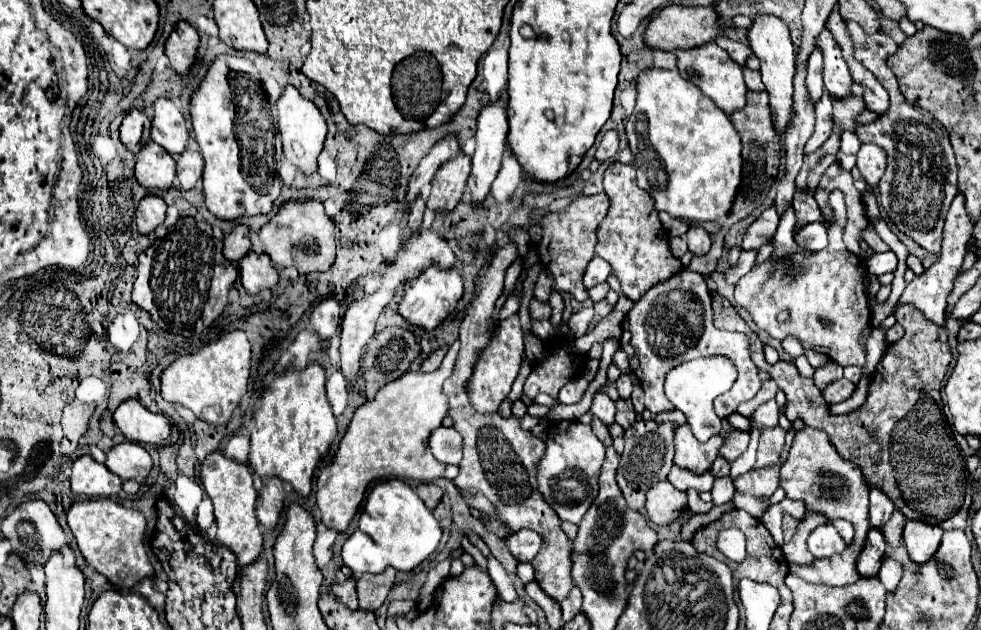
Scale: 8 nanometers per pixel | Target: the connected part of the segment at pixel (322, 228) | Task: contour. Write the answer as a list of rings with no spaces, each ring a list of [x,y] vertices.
[[[285,200],[279,212],[259,230],[259,240],[265,254],[275,266],[295,266],[299,274],[325,272],[335,260],[335,224],[319,200]]]

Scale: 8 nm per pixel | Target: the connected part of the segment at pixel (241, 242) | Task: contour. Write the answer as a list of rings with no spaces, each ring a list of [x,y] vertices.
[[[235,224],[233,230],[223,238],[223,256],[237,264],[247,250],[251,250],[249,228],[245,224]]]

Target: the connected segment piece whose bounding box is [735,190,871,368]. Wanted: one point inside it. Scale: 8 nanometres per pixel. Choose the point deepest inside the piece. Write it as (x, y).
(830, 313)

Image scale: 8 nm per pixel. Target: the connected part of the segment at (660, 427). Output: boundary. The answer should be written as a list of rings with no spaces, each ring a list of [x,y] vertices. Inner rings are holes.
[[[653,420],[635,422],[629,430],[625,430],[625,450],[621,454],[621,464],[617,468],[617,484],[627,500],[631,510],[643,510],[645,494],[651,484],[667,478],[673,466],[673,432],[677,426],[673,424],[657,424]]]

